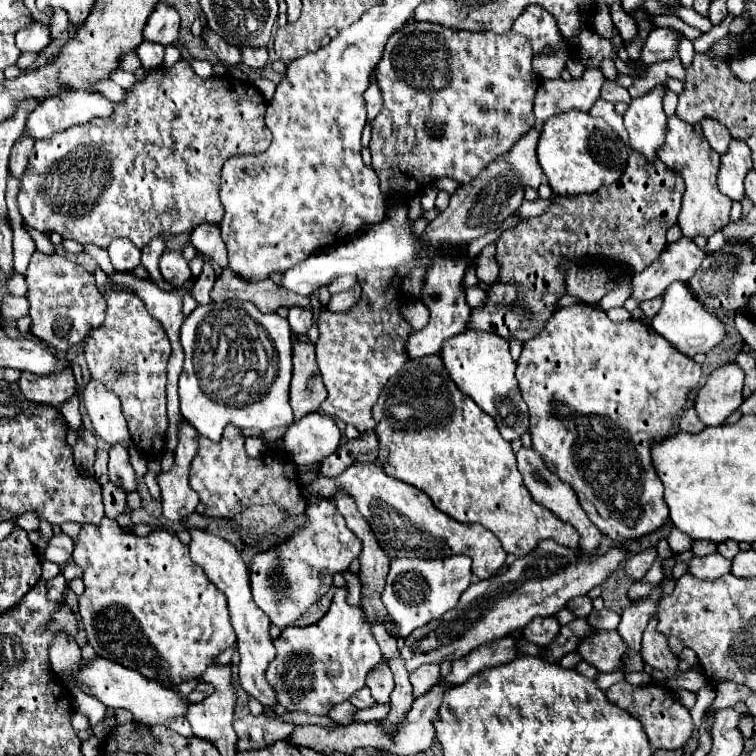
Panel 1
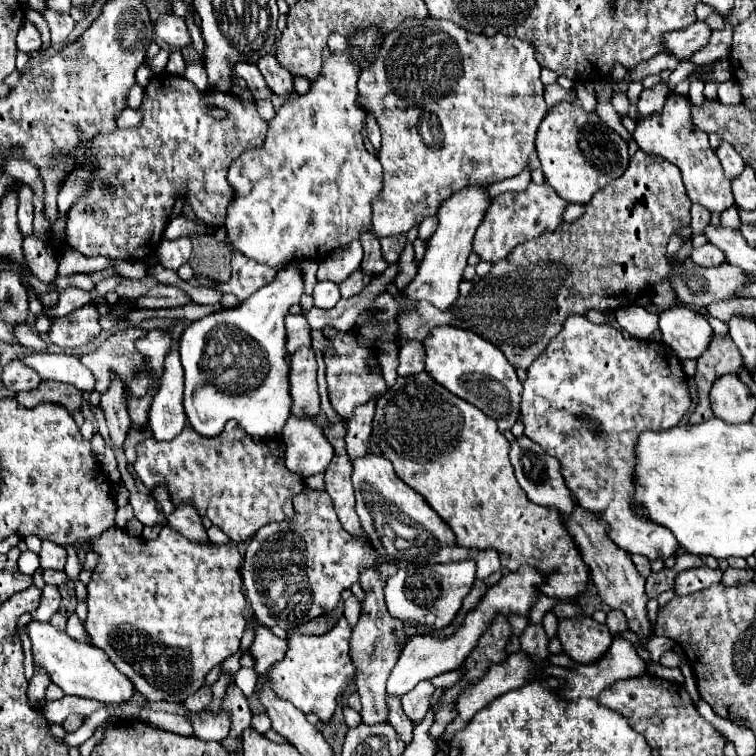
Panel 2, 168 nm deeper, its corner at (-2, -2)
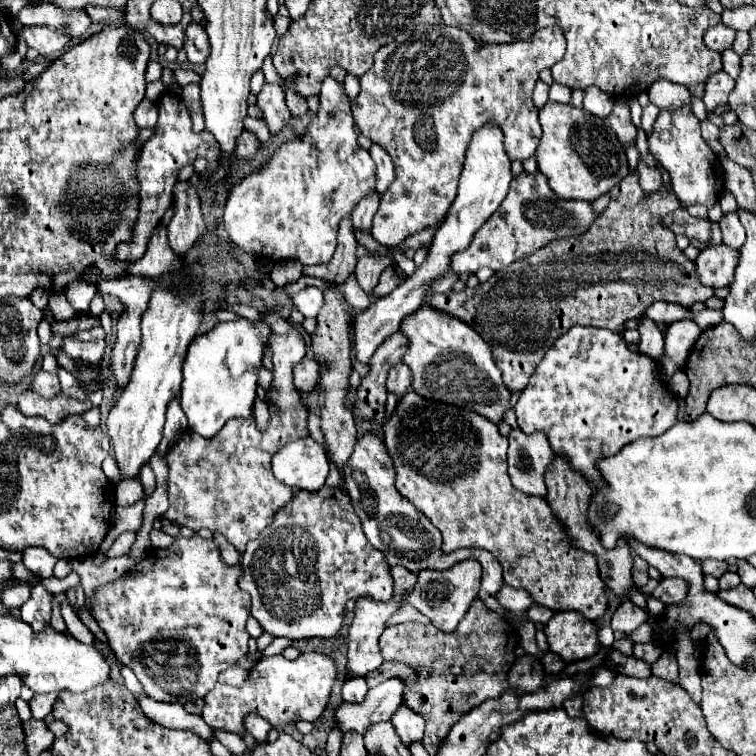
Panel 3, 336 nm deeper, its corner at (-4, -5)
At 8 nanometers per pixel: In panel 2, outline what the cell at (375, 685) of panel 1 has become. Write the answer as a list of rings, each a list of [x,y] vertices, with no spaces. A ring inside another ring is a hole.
[[[388,698],[386,702],[390,706],[390,718],[388,718],[388,722],[396,728],[396,732],[400,734],[400,738],[408,744],[410,738],[412,738],[412,726],[414,724],[410,722],[410,718],[406,718],[406,714],[404,714],[404,710],[400,706],[400,698]]]

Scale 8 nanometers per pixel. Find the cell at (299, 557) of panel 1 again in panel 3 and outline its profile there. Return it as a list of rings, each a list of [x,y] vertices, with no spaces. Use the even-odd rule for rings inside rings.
[[[322,487],[316,493],[298,491],[286,509],[276,513],[272,525],[268,525],[256,541],[246,545],[246,551],[242,553],[242,571],[244,575],[238,585],[252,595],[252,617],[256,617],[266,633],[290,641],[336,637],[344,623],[344,609],[350,599],[356,601],[366,597],[386,603],[394,595],[390,565],[386,563],[384,553],[366,541],[350,497],[340,487]]]

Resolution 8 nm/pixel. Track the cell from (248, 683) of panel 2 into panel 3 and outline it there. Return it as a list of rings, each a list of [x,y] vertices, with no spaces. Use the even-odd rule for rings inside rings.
[[[250,713],[246,716],[246,729],[250,735],[256,737],[256,741],[266,741],[268,731],[270,731],[270,723],[266,723],[264,719],[260,719],[259,715]]]

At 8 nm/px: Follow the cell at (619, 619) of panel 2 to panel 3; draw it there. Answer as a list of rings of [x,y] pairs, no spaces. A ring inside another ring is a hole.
[[[622,601],[622,605],[612,615],[610,627],[620,633],[630,633],[646,621],[648,621],[648,615],[638,605],[634,605],[632,601]]]

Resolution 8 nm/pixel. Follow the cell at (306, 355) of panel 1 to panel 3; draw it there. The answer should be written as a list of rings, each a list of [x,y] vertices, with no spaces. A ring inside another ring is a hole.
[[[304,357],[294,367],[294,387],[302,393],[312,393],[318,387],[318,363],[310,357]]]

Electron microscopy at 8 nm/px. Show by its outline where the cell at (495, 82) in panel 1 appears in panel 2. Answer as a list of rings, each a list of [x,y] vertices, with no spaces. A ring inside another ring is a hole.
[[[406,18],[406,22],[402,22],[396,30],[392,30],[384,40],[384,46],[382,46],[378,58],[366,70],[362,70],[360,80],[358,80],[358,90],[362,96],[360,104],[376,116],[376,120],[380,124],[380,132],[382,132],[382,146],[378,152],[378,160],[384,168],[384,174],[382,174],[384,184],[378,194],[378,200],[372,202],[372,232],[378,238],[408,232],[412,226],[420,224],[426,216],[434,214],[438,210],[438,206],[446,198],[450,198],[450,194],[454,194],[466,186],[472,186],[472,184],[488,186],[498,180],[520,174],[526,168],[530,154],[534,152],[536,130],[548,112],[546,102],[544,102],[544,86],[540,82],[540,64],[536,62],[534,48],[530,42],[520,40],[520,38],[510,38],[504,34],[494,34],[494,36],[472,34],[460,26],[454,26],[454,22],[450,22],[450,20],[434,20],[434,18],[422,18],[422,20]]]

